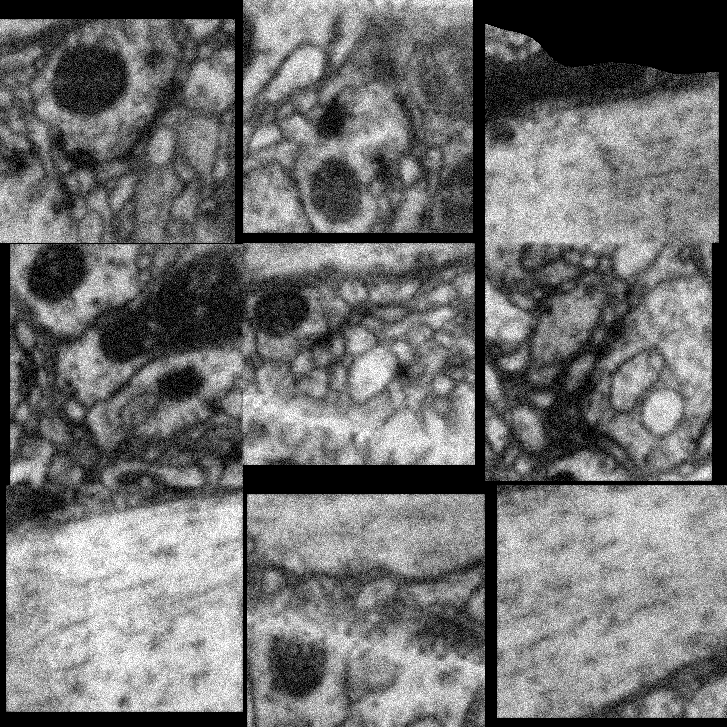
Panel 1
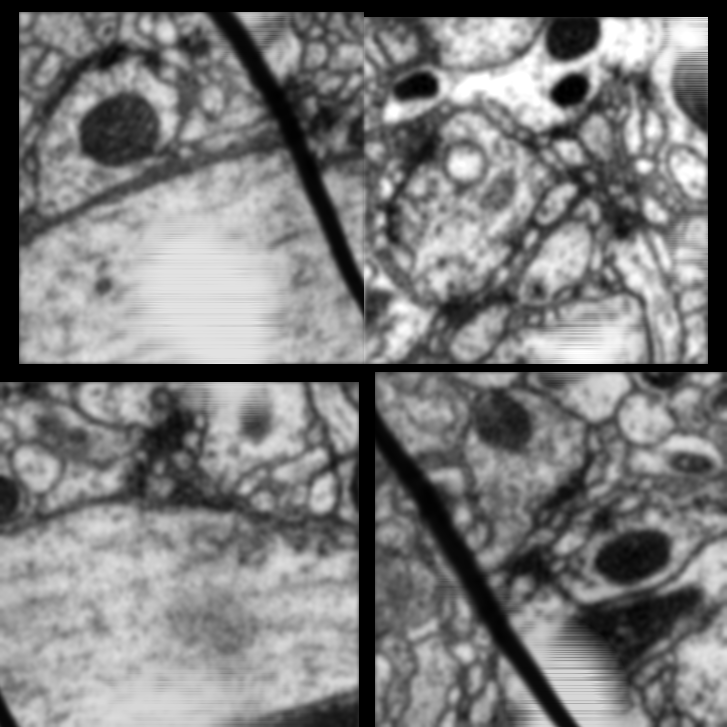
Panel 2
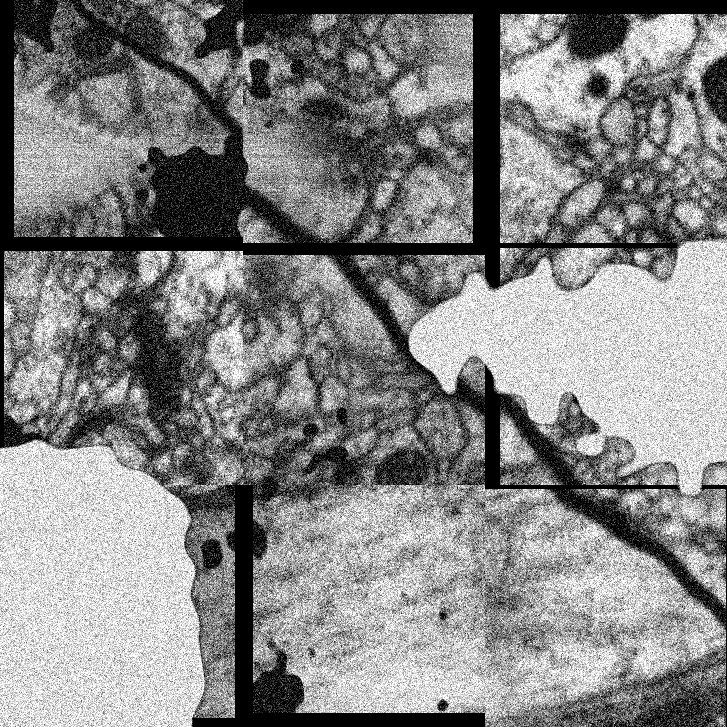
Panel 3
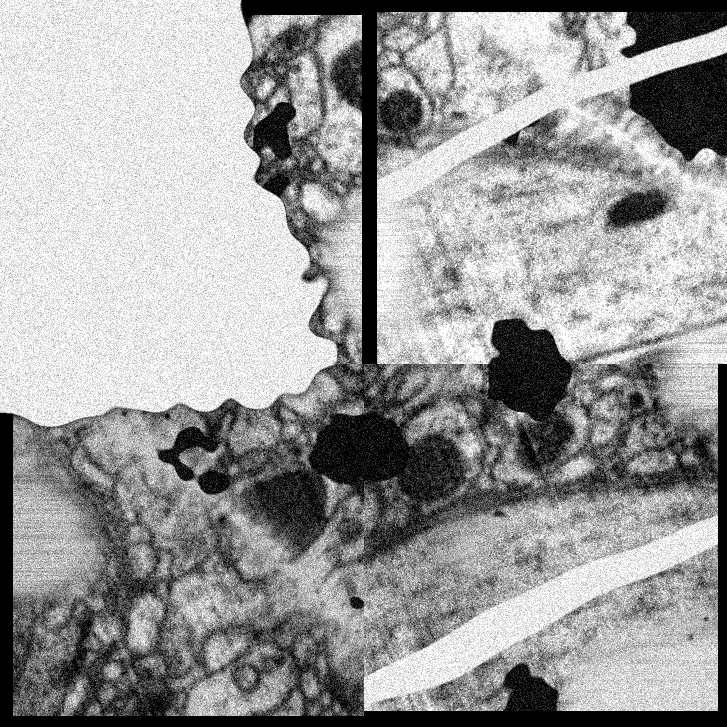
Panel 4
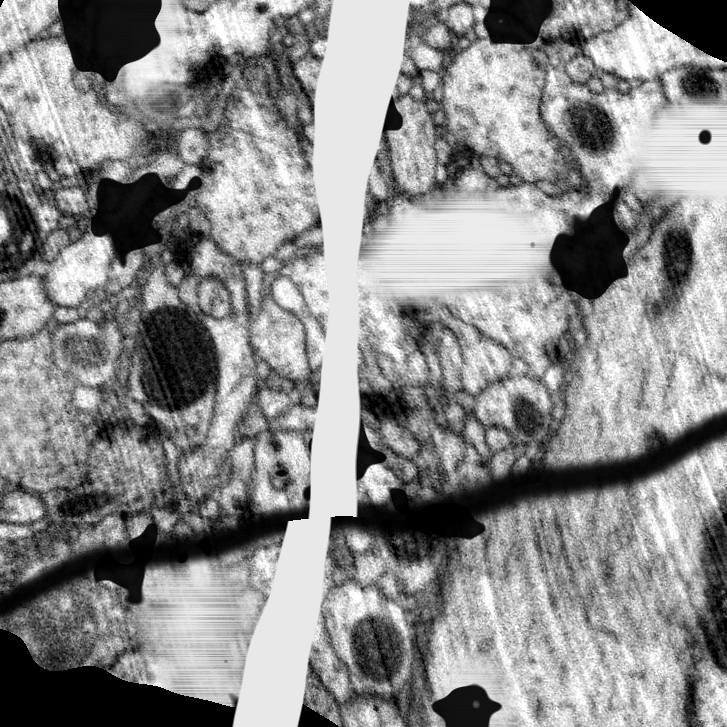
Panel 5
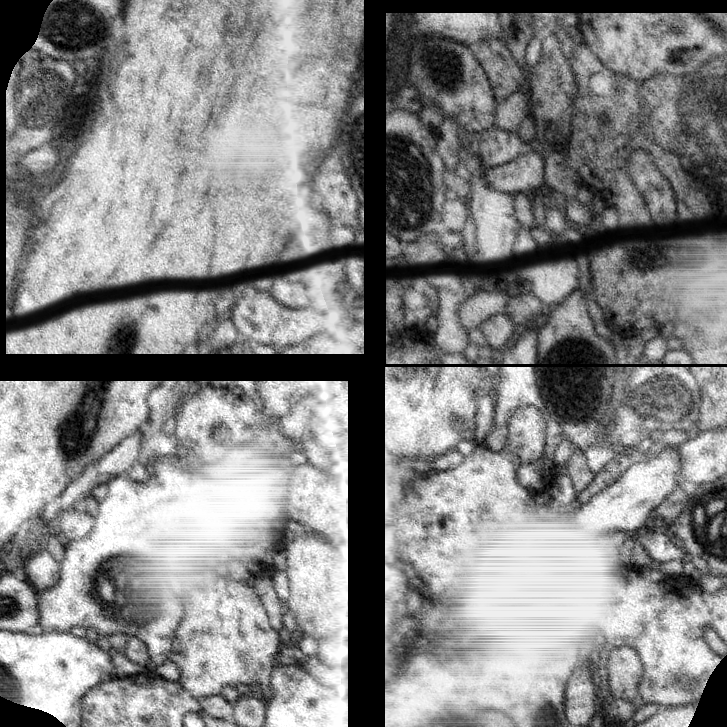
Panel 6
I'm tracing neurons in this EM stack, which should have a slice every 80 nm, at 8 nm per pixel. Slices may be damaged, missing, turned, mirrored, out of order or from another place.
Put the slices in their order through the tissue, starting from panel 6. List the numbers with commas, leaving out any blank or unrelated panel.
6, 5, 4, 3, 2, 1

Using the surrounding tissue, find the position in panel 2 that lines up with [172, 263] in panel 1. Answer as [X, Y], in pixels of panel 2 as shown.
[641, 675]

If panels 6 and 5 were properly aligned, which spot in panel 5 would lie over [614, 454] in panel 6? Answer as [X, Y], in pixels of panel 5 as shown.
[125, 285]

